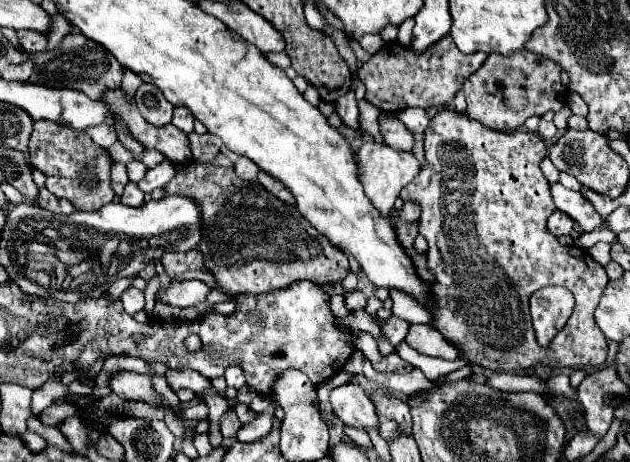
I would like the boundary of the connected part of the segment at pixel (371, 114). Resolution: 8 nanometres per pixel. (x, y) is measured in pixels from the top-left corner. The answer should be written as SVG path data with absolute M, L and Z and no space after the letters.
M361 99L358 101L359 107L359 127L362 130L367 131L373 136L374 140L378 143L383 143L384 139L379 131L378 118L381 111L377 107L371 105L371 103Z

